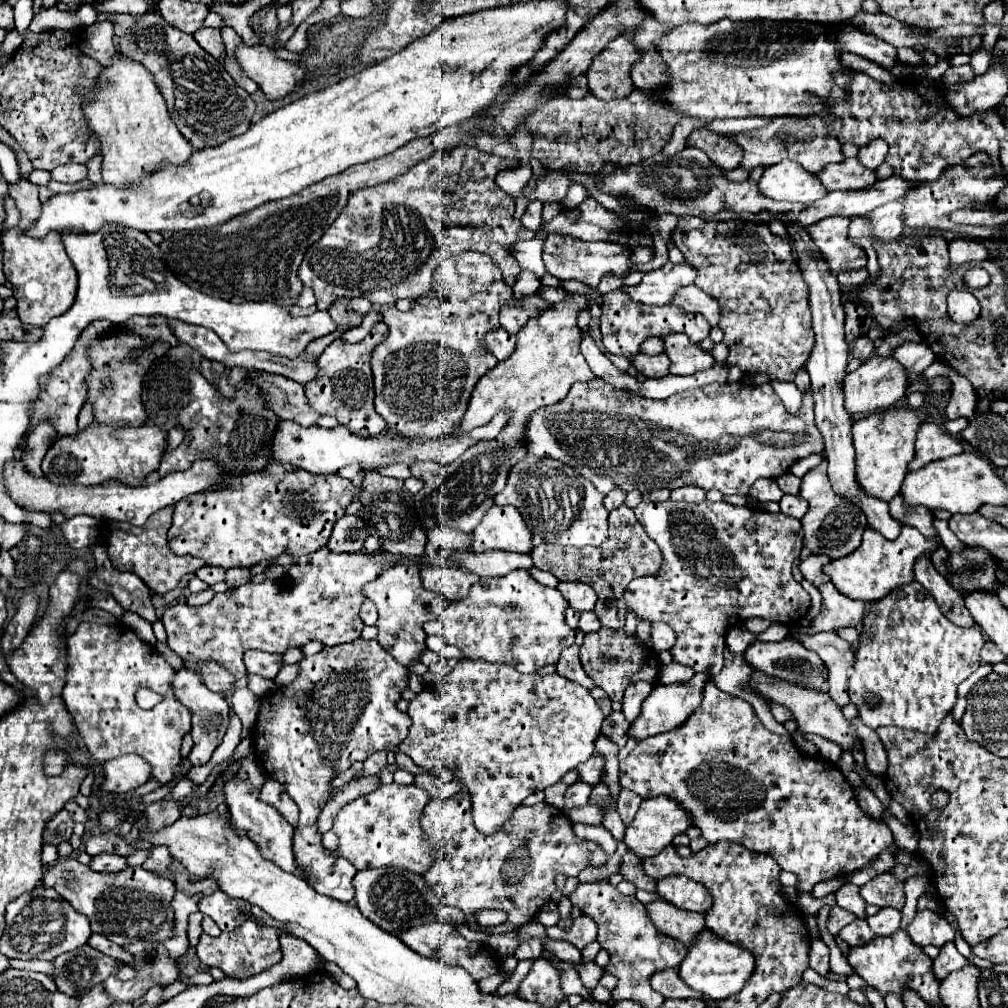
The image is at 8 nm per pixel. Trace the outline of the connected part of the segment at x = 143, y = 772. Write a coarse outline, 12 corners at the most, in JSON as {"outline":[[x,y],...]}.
{"outline":[[136,754],[100,768],[100,790],[124,794],[148,782],[148,762]]}

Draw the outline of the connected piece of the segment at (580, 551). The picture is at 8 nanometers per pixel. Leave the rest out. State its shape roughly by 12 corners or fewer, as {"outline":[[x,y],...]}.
{"outline":[[630,508],[598,548],[544,542],[536,568],[590,584],[602,626],[626,622],[624,588],[658,574],[658,546]]}

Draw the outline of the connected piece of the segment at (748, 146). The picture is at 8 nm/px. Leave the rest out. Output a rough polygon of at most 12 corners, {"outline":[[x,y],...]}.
{"outline":[[820,116],[774,118],[732,134],[740,168],[784,158],[816,174],[842,162]]}

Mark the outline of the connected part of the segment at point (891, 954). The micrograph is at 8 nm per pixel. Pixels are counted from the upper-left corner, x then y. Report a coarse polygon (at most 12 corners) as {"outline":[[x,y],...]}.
{"outline":[[904,930],[850,950],[868,986],[940,1004],[932,960]]}

